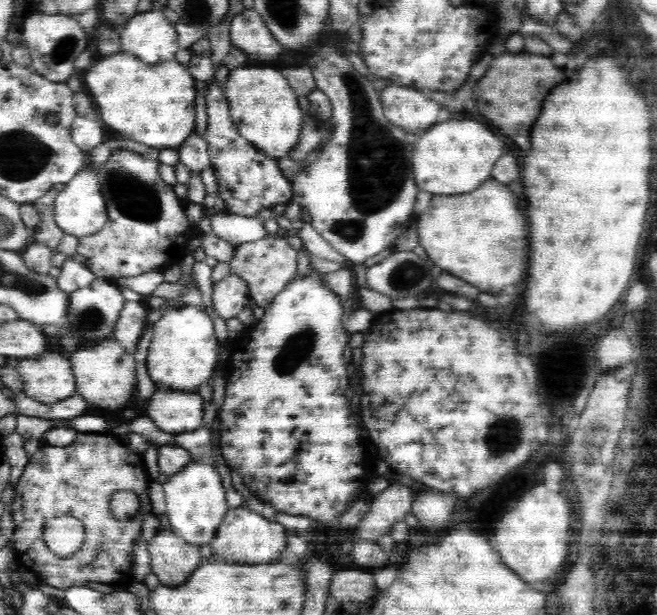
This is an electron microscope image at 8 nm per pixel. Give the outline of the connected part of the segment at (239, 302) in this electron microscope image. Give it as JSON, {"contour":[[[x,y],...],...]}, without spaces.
{"contour":[[[230,272],[213,285],[212,303],[215,312],[223,319],[237,317],[251,299],[248,285],[242,277]]]}

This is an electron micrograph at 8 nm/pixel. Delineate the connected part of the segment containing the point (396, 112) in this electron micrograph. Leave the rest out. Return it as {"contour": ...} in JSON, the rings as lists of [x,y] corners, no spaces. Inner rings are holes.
{"contour":[[[386,86],[380,97],[384,116],[393,125],[407,130],[410,136],[416,136],[445,117],[440,114],[438,102],[422,91],[416,92],[414,88]]]}

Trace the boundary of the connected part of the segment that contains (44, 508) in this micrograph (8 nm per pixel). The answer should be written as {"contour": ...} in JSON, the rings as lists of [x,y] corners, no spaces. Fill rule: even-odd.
{"contour":[[[78,434],[72,444],[68,446],[48,446],[38,450],[32,458],[22,477],[19,478],[15,488],[16,496],[12,504],[11,512],[15,531],[16,559],[20,566],[35,573],[37,580],[42,584],[67,589],[71,586],[82,586],[89,582],[99,582],[114,586],[126,587],[134,584],[132,577],[132,549],[133,540],[142,537],[142,521],[147,514],[152,513],[150,503],[149,484],[150,477],[144,465],[144,454],[136,454],[123,442],[116,442],[120,438],[114,438],[112,434]],[[134,491],[140,499],[140,510],[132,518],[118,519],[110,511],[110,502],[116,492]],[[68,514],[83,522],[85,539],[82,546],[74,554],[62,557],[54,554],[43,541],[44,529],[47,522],[58,516]]]}

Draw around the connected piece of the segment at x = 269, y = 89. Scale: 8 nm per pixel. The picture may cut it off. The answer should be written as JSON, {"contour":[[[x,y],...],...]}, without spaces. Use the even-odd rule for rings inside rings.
{"contour":[[[246,64],[230,70],[223,84],[229,111],[240,136],[273,159],[288,156],[298,144],[302,116],[296,92],[274,68],[258,68]]]}

